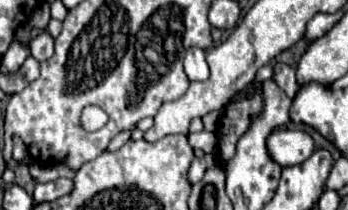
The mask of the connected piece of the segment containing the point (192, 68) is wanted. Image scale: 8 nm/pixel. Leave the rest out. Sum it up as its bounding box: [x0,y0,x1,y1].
[183,49,209,81]

